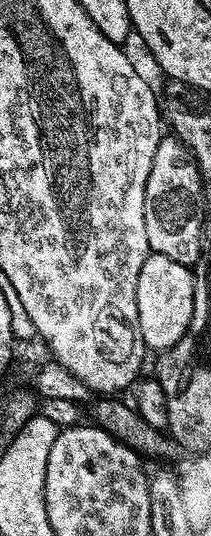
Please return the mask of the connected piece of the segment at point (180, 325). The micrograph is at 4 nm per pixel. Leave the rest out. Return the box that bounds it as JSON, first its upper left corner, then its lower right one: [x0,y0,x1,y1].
[137,254,195,351]

